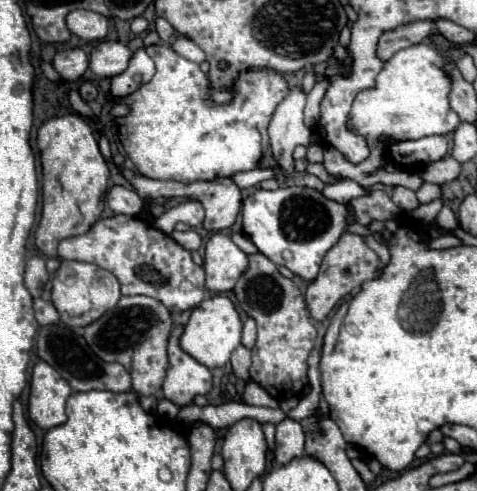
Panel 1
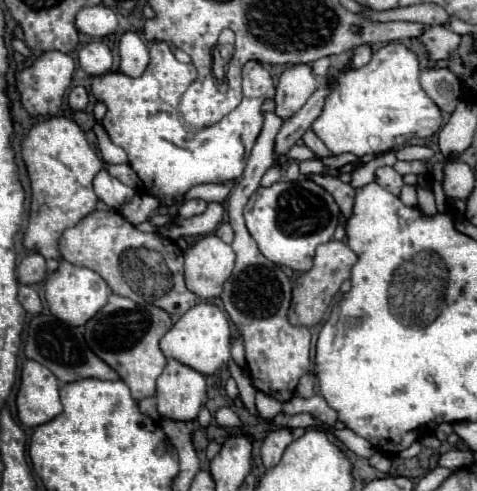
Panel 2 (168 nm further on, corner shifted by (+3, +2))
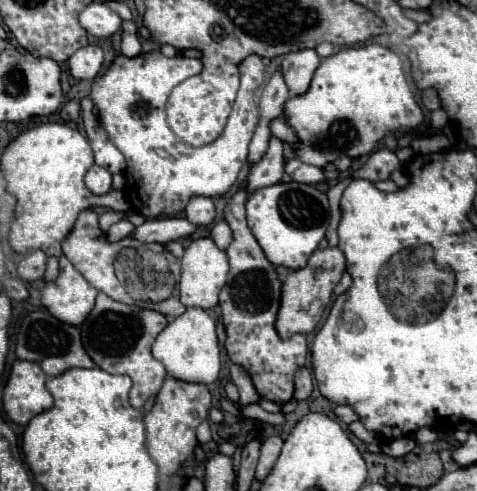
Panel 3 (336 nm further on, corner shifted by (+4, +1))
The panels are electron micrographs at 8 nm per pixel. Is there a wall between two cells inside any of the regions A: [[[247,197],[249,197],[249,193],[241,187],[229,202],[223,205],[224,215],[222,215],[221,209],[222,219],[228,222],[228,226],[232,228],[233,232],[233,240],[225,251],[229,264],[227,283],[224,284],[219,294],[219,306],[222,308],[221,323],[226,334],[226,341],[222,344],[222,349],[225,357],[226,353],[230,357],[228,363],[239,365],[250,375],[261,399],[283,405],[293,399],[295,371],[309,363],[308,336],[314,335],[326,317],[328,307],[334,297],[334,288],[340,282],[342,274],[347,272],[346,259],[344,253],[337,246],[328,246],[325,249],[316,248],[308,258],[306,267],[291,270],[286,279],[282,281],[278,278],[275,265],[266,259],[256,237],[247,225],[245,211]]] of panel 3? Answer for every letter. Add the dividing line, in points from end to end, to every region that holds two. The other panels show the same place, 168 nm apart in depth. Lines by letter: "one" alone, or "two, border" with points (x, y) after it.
A: two, border (282, 281), (279, 306), (275, 314), (275, 331), (285, 339), (297, 333), (308, 335)

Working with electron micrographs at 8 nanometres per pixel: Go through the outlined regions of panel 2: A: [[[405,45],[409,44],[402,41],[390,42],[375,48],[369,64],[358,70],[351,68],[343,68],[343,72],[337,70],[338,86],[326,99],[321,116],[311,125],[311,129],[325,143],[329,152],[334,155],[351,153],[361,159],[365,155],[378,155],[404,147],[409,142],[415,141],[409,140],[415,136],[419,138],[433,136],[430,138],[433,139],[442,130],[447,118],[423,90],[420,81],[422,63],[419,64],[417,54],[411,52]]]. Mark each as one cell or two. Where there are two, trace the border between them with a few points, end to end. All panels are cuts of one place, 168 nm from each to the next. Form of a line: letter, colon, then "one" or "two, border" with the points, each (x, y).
A: one

